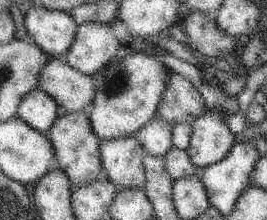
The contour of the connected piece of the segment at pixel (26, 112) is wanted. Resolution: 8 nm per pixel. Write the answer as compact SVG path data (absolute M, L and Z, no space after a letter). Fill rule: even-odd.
M42 89L31 90L19 104L16 115L40 132L48 132L58 118L58 103Z

